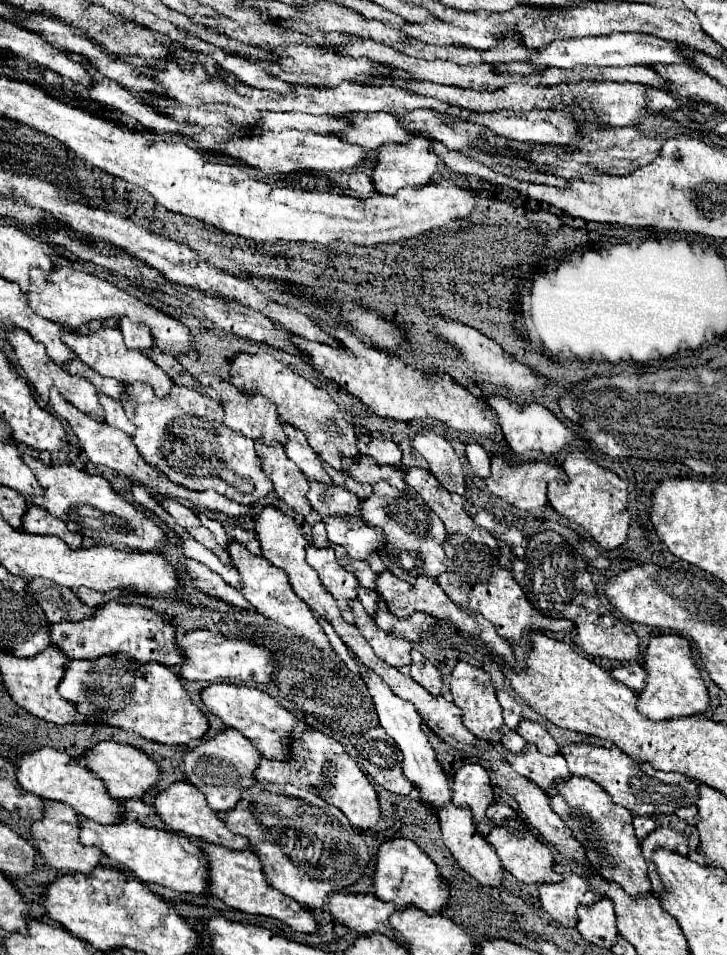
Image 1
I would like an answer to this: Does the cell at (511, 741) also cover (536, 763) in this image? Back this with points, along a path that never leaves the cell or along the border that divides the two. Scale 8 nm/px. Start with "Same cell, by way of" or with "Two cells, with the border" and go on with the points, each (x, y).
Two cells, with the border (500, 745), (509, 753), (518, 755), (523, 752), (524, 746), (527, 743)

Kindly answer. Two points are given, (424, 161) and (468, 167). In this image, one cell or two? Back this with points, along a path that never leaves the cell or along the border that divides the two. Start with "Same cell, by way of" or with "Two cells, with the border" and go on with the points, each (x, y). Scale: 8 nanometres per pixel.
Two cells, with the border (429, 139), (431, 153), (437, 154), (440, 166)

